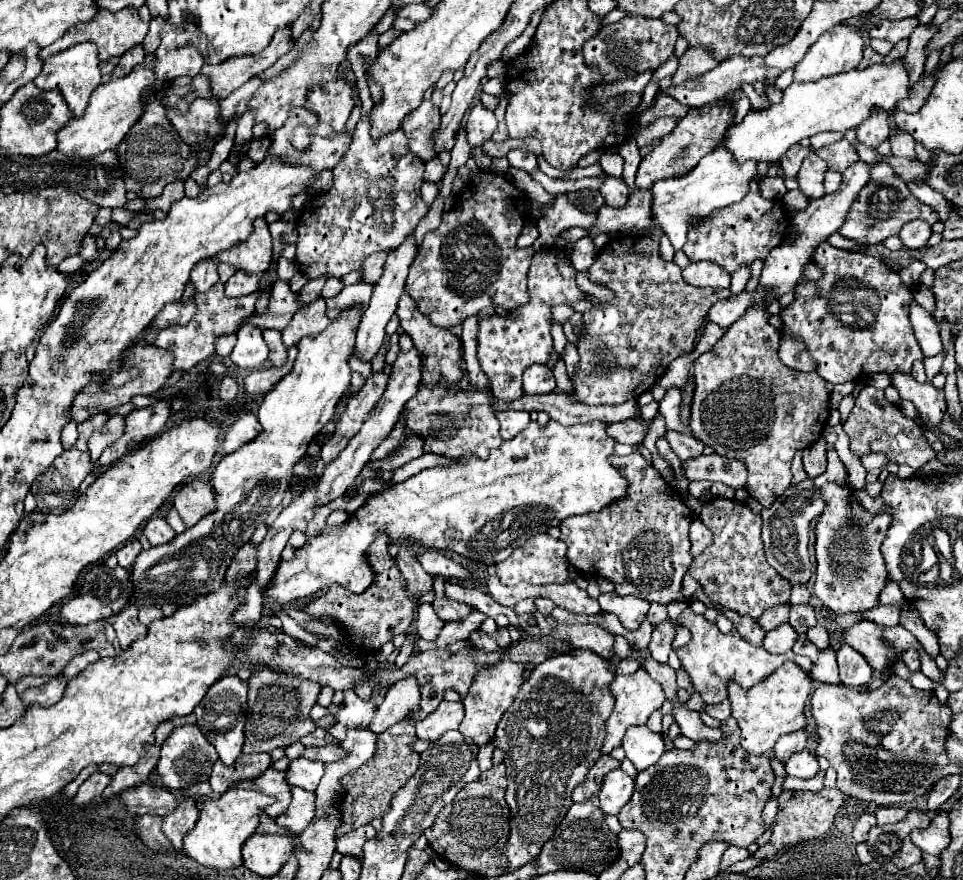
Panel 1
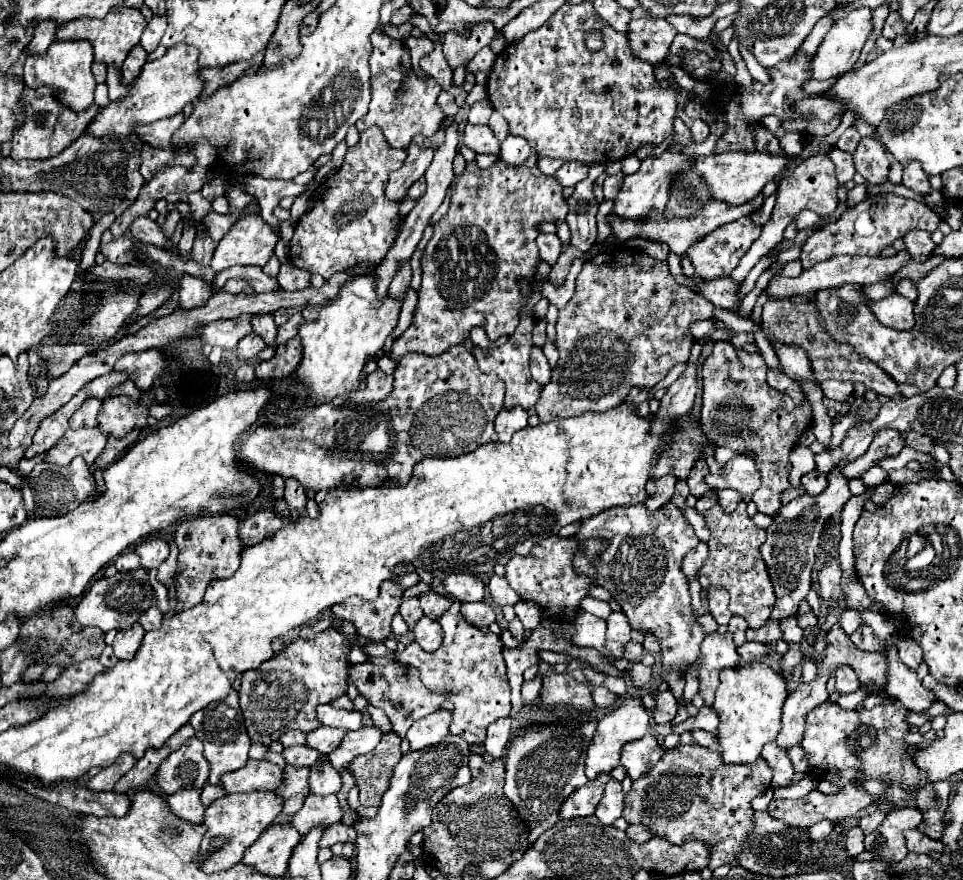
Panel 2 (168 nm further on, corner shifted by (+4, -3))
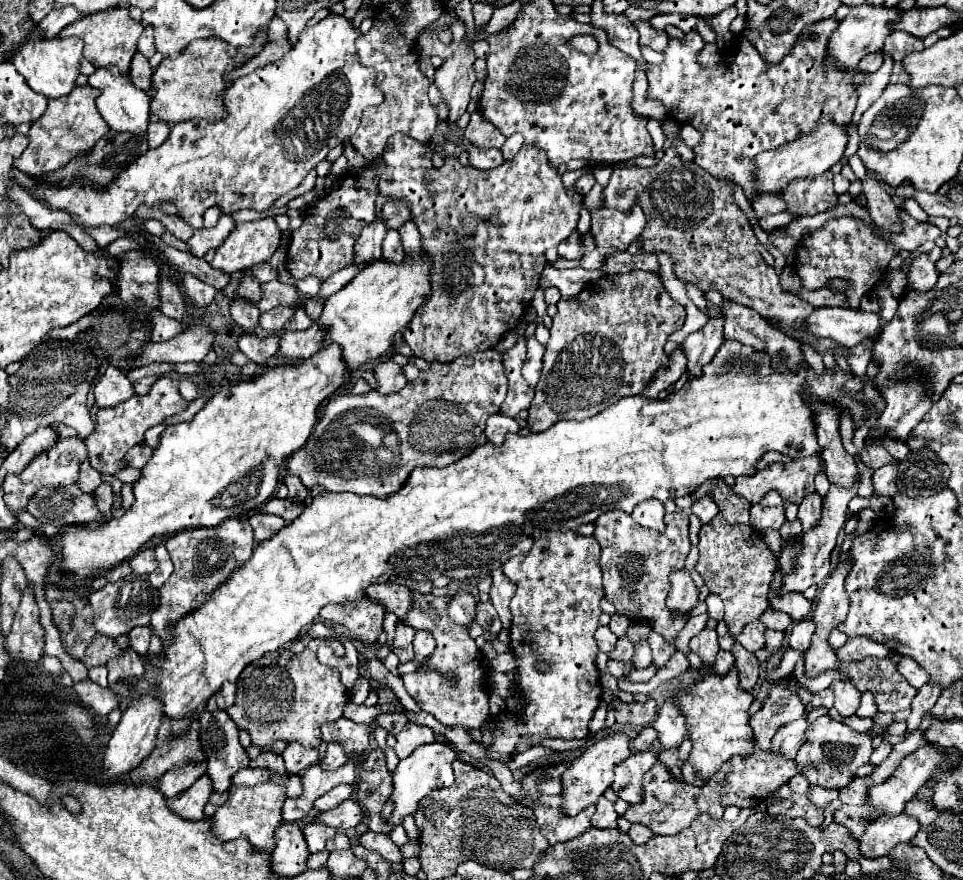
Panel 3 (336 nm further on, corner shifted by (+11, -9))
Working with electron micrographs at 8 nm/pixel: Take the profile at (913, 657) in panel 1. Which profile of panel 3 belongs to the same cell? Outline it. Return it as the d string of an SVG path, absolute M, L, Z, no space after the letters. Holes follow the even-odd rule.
M901 656L901 662L897 664L897 668L899 668L901 676L903 676L913 688L917 688L917 690L919 690L923 684L929 682L929 674L927 674L925 668L921 668L915 660L909 660L909 658Z

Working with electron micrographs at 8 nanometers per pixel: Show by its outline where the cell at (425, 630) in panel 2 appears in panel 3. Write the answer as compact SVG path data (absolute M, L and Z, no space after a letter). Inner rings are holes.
M419 630L415 634L415 640L413 640L413 648L415 648L415 654L419 658L429 658L435 650L435 640L431 636L431 632L425 632L425 630Z

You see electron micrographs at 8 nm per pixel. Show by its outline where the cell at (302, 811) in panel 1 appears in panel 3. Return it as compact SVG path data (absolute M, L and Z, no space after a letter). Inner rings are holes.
M345 800L345 804L337 806L333 812L321 812L315 822L323 822L327 826L333 828L341 828L341 832L347 832L355 826L359 826L365 820L365 812L361 808L361 804L357 804L355 800Z

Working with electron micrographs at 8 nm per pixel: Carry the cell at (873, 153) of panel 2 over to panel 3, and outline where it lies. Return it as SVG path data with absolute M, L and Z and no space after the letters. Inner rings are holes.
M867 174L867 178L863 180L863 192L867 196L867 208L873 222L887 232L893 232L893 234L901 232L903 228L899 220L899 210L893 204L885 184L877 184L877 178Z

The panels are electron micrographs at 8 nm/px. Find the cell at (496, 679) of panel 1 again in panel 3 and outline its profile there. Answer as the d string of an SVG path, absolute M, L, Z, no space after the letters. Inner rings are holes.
M415 588L411 592L413 592L411 608L405 616L399 618L399 622L415 630L429 630L437 640L437 652L429 656L429 662L423 664L423 670L403 676L407 694L421 706L421 710L433 714L441 724L447 726L461 724L467 730L483 726L485 720L489 718L489 688L487 688L487 674L479 666L483 658L475 646L475 640L469 636L467 626L459 626L453 624L453 620L449 620L447 606L451 602L451 596L437 598L433 594L423 594ZM451 672L457 676L455 684L451 684L445 676Z

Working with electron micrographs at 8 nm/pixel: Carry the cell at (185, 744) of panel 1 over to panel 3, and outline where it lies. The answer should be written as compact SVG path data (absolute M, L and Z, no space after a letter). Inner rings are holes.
M191 762L181 768L171 768L159 780L159 790L165 794L165 798L173 798L183 790L187 790L197 778L201 778L205 770L207 770L207 762Z

